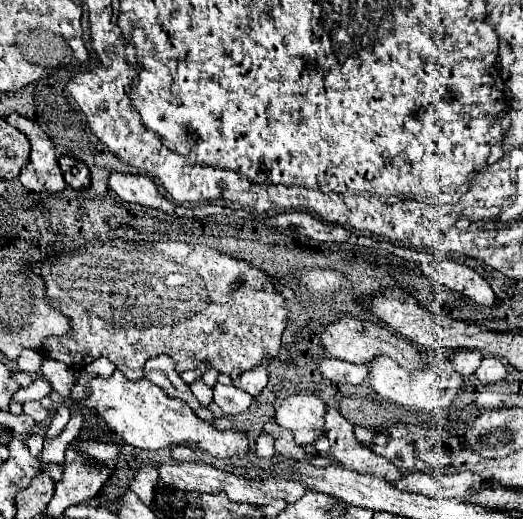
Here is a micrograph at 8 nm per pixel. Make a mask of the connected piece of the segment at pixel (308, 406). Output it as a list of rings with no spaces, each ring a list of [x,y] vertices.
[[[288,396],[276,410],[274,420],[294,434],[294,442],[312,444],[324,434],[326,404],[316,396]]]

